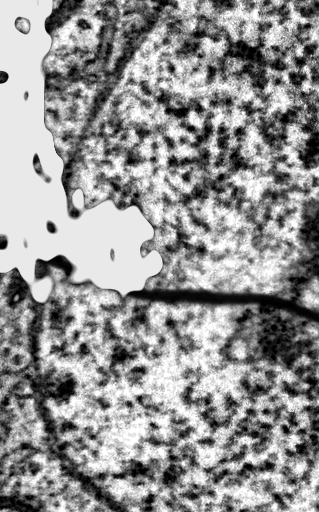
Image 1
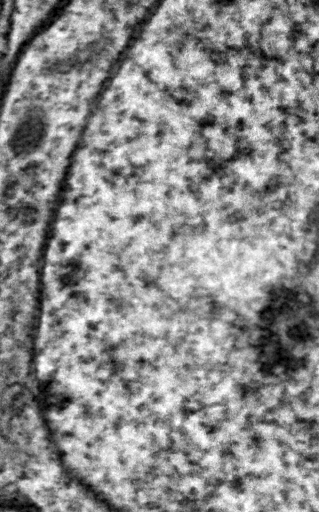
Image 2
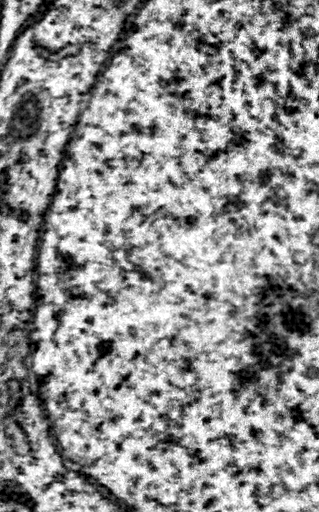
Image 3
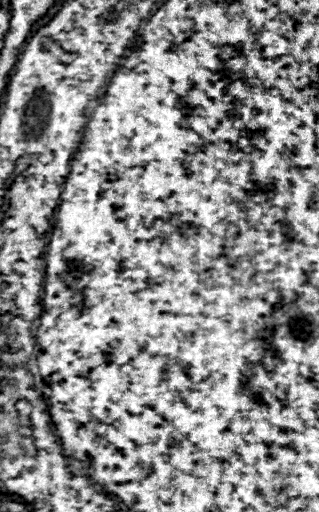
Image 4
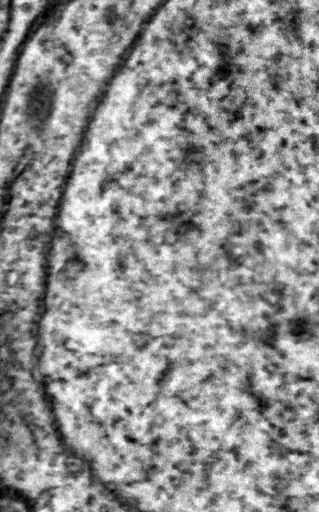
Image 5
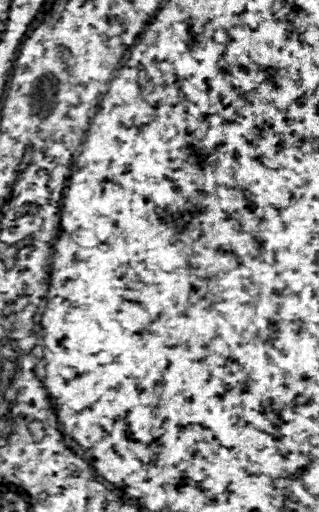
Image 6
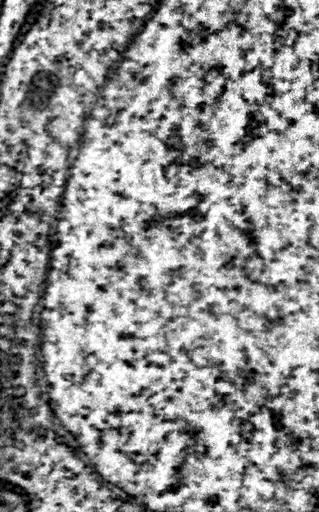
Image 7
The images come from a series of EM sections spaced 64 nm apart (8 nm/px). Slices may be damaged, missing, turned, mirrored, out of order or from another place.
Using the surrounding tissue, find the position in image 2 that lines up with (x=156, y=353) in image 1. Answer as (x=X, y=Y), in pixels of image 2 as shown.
(x=154, y=365)

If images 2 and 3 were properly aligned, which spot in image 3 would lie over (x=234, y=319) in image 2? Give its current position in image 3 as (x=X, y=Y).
(x=229, y=310)

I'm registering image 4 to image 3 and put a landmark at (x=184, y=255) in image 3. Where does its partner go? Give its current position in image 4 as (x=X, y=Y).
(x=190, y=263)

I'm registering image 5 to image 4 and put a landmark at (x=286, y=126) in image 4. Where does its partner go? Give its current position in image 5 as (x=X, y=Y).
(x=286, y=126)

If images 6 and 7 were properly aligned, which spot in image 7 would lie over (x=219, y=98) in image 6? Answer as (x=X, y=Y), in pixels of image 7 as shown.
(x=212, y=100)

